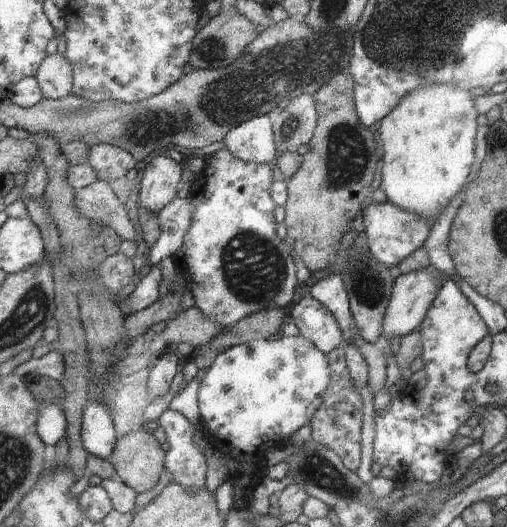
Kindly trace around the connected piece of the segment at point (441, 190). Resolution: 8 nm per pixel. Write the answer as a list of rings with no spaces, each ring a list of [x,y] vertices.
[[[448,84],[423,87],[406,94],[379,122],[375,133],[384,148],[380,188],[391,204],[436,222],[459,194],[475,162],[476,98],[469,89]]]

